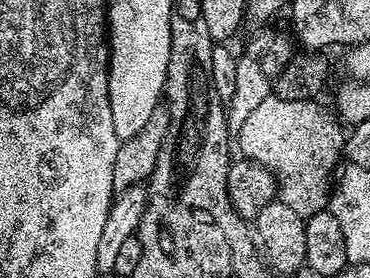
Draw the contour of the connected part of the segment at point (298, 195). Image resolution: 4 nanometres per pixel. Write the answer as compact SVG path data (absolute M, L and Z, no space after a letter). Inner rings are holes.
M271 95L250 113L237 135L240 153L273 174L280 203L306 218L328 207L337 164L344 153L344 127L336 115L329 114L320 104Z

